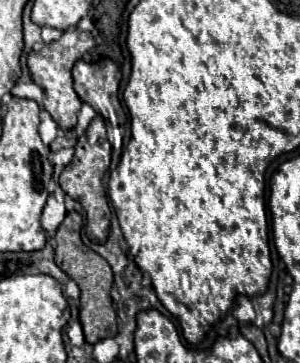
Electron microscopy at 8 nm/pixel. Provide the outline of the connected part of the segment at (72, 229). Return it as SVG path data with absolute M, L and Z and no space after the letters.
M68 213L56 231L58 245L56 245L54 261L70 279L74 279L80 285L80 323L84 327L86 341L94 345L100 339L114 337L116 329L118 329L116 311L112 307L112 299L110 299L112 269L106 263L106 259L102 259L98 253L94 253L92 249L88 249L82 243L80 231L82 231L82 217L78 213Z

